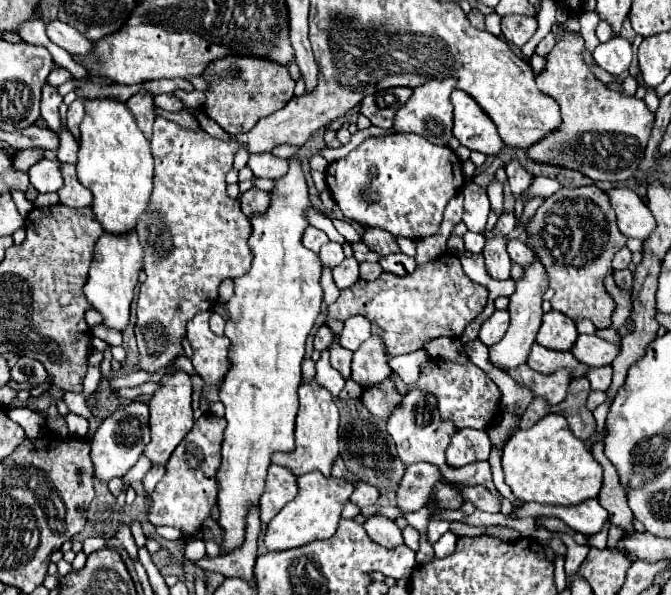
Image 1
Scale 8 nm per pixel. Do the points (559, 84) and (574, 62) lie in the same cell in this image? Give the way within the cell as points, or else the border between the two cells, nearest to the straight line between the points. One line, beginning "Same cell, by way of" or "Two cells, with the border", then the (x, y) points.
Same cell, by way of (571, 75)

